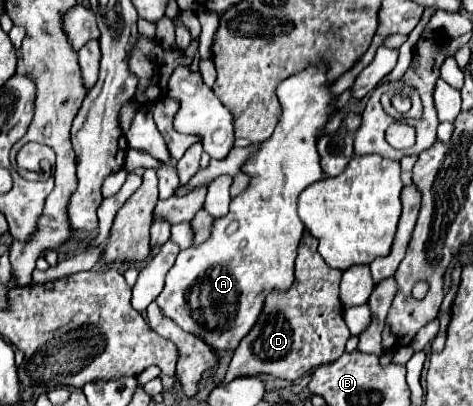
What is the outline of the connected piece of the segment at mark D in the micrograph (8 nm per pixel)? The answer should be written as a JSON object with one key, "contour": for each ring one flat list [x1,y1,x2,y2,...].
{"contour":[[305,232,301,238,301,244,299,244,299,254,297,254,297,262,295,262,295,282,293,282,291,290,273,292,267,296,265,308,263,308,259,320,255,322,251,332,243,338,243,342,239,342,239,346,233,354,231,366,218,386,228,384,237,376,253,376,259,372,279,376,279,378,285,378,291,382,291,380,301,378,310,370,315,370,321,364,335,362,345,352,345,342,351,336,351,332,347,332,347,326,343,324,343,304,339,300,339,282,341,282,341,272,325,264,325,260,317,252,317,240,309,232]]}

